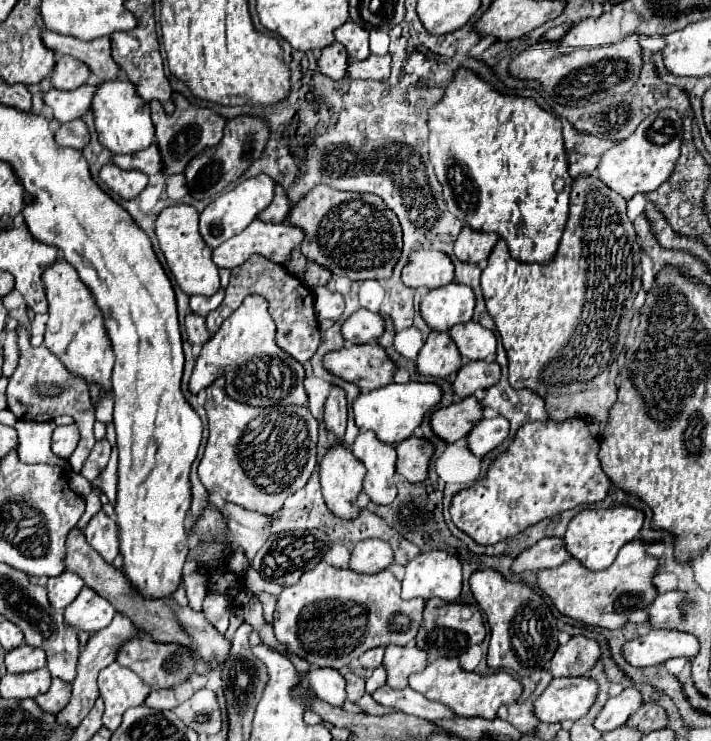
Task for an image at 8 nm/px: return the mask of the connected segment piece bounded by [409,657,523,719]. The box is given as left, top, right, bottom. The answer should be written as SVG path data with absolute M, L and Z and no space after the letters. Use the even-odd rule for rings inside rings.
M439 657L433 663L427 665L421 673L413 673L409 677L409 687L423 693L431 701L439 701L447 707L451 707L461 717L485 717L495 719L497 709L501 705L509 705L513 701L519 701L523 693L523 685L509 673L497 671L491 675L479 675L469 673L459 667L457 657Z

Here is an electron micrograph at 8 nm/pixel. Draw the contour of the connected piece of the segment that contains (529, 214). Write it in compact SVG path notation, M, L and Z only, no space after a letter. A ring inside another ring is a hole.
M459 67L453 73L453 81L449 81L449 85L445 87L445 93L441 97L439 103L435 103L429 109L429 161L435 167L435 175L443 187L443 197L447 203L447 209L461 219L463 223L467 223L469 227L477 229L477 231L495 231L499 237L503 237L509 245L509 251L515 259L525 261L525 263L547 263L551 261L553 253L557 251L559 239L563 235L565 223L567 223L567 215L569 215L569 191L571 191L571 175L567 171L567 153L563 147L563 137L561 137L561 121L559 117L555 117L553 113L547 113L545 109L541 109L537 105L535 99L531 97L517 97L517 95L503 95L499 93L489 81L485 81L483 77L479 77L475 71L467 69L467 67Z

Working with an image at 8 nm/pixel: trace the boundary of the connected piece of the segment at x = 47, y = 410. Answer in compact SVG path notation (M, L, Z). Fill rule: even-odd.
M17 327L19 333L19 349L21 349L21 359L19 359L19 367L15 369L13 377L9 379L9 387L7 387L7 403L9 403L9 411L15 413L17 419L29 419L29 421L47 422L52 421L57 415L71 415L75 419L75 423L79 425L81 431L81 439L77 449L73 451L73 455L69 457L69 465L73 471L81 471L83 461L87 459L89 451L95 445L95 437L93 437L93 423L95 423L95 411L91 405L91 395L87 389L87 383L83 377L77 377L73 373L69 373L69 369L47 349L47 347L31 347L29 345L29 331L25 327ZM37 385L61 385L61 391L57 395L41 395Z

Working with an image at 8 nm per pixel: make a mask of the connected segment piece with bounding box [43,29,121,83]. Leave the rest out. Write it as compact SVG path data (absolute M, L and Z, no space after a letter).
M43 29L43 41L57 55L71 55L71 57L87 63L93 77L99 83L113 81L121 73L121 67L111 57L111 39L109 37L81 41L75 37L65 37L65 35L53 33L49 29Z

